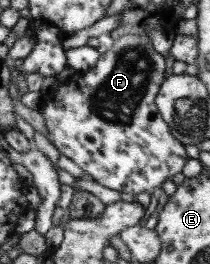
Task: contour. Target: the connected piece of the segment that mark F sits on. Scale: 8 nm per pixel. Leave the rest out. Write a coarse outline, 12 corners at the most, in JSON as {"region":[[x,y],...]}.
{"region":[[113,40],[43,93],[45,138],[97,183],[161,191],[189,159],[154,100],[165,62]]}

